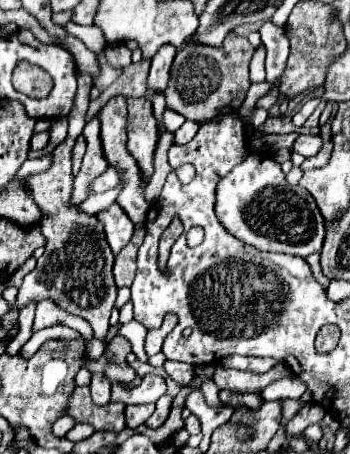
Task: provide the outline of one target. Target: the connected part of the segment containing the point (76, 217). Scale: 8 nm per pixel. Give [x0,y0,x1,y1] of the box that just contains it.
[17,68,113,340]

